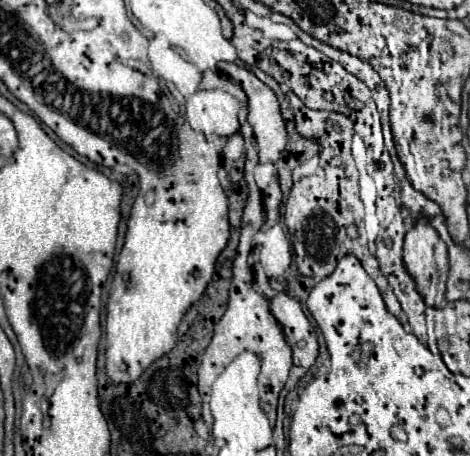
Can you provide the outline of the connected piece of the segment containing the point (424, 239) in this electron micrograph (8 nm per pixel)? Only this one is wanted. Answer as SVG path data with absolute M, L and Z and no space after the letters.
M422 217L406 233L404 265L416 283L416 291L424 293L424 297L426 291L432 291L432 307L436 305L438 295L442 303L448 277L448 251L438 233Z

